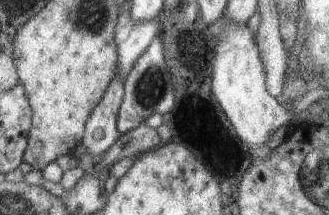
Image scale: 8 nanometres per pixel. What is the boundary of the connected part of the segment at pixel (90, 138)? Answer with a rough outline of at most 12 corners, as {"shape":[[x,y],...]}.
{"shape":[[117,62],[103,97],[86,121],[79,159],[85,173],[94,157],[120,136],[117,122],[123,98]]}

